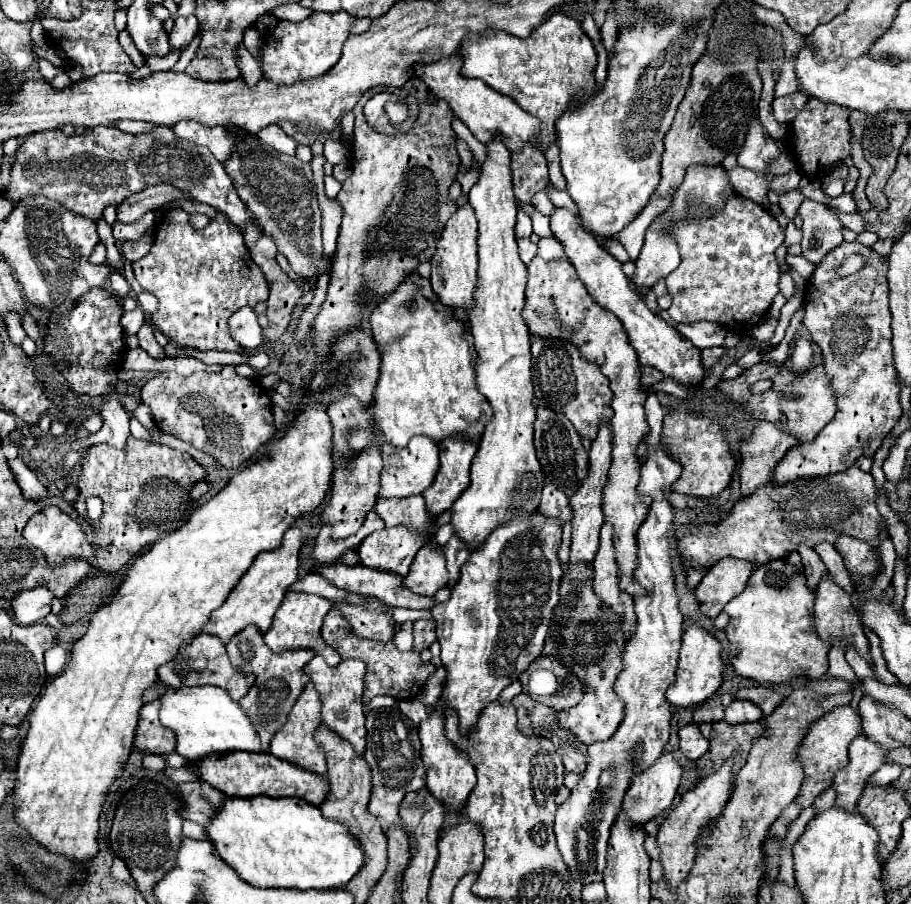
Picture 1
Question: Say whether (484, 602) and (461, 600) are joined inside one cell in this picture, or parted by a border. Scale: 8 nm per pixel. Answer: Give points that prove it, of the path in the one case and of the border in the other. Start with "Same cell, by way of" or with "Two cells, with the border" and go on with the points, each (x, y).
Same cell, by way of (479, 596), (470, 596)

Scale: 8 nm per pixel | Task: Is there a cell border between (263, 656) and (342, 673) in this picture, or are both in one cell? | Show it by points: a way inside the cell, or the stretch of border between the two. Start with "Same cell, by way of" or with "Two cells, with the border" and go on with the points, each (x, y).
Two cells, with the border (310, 681), (310, 676), (304, 671), (304, 667), (311, 661), (311, 658), (313, 658), (313, 656), (316, 655)

